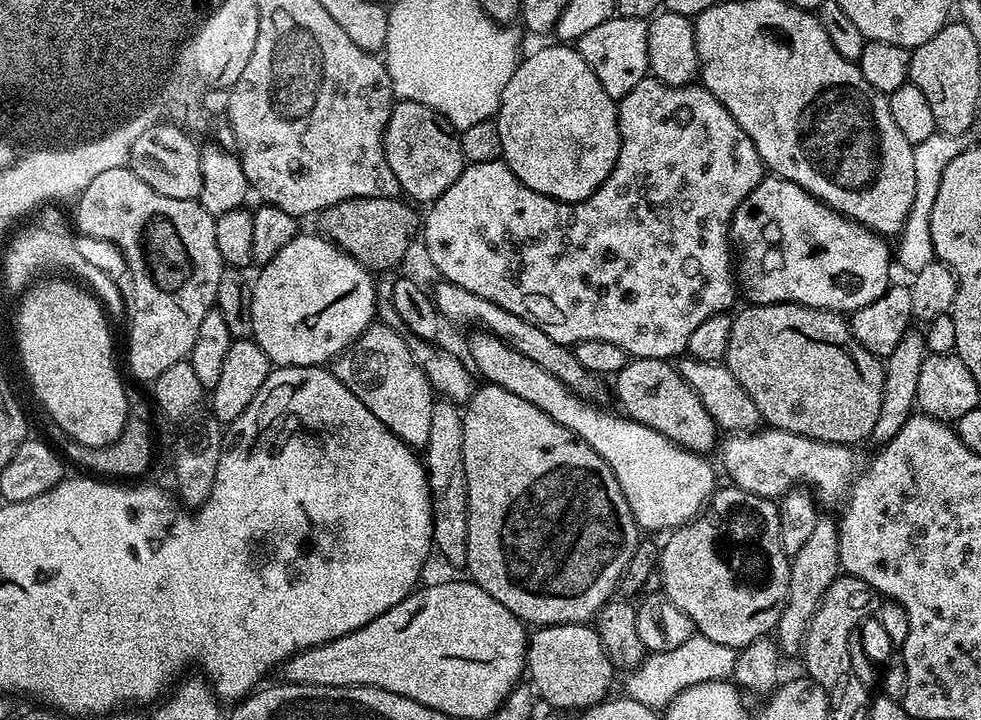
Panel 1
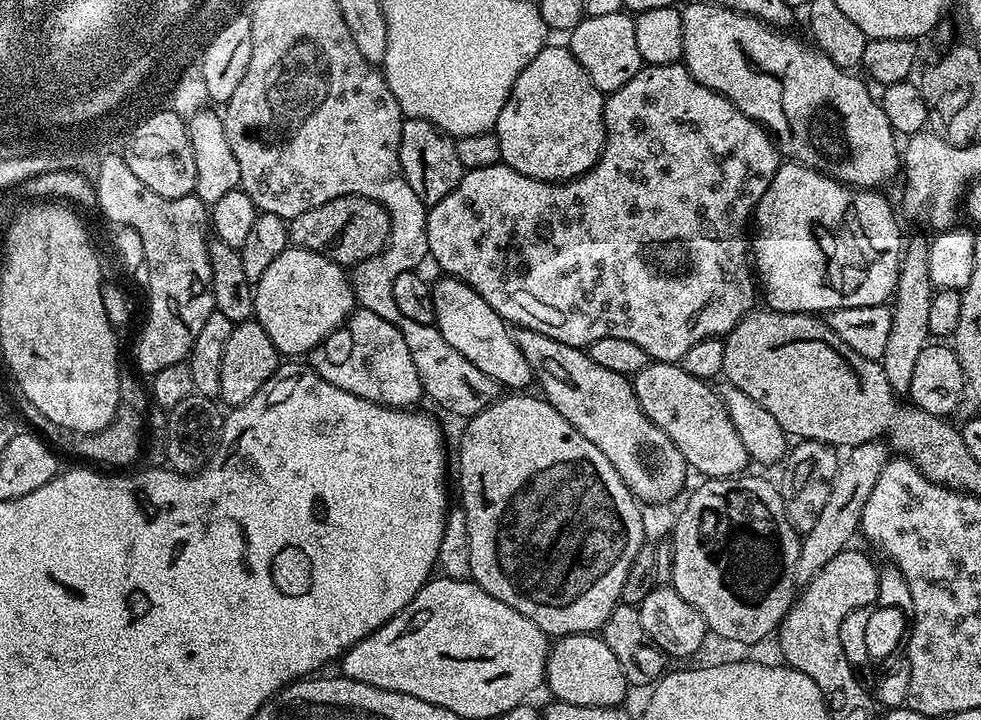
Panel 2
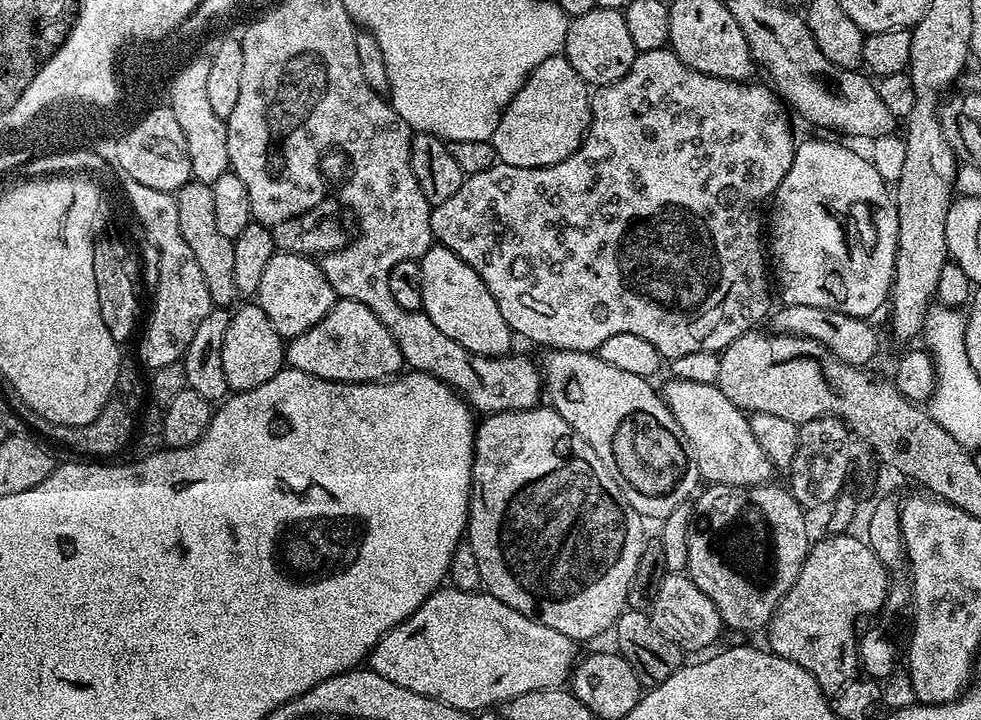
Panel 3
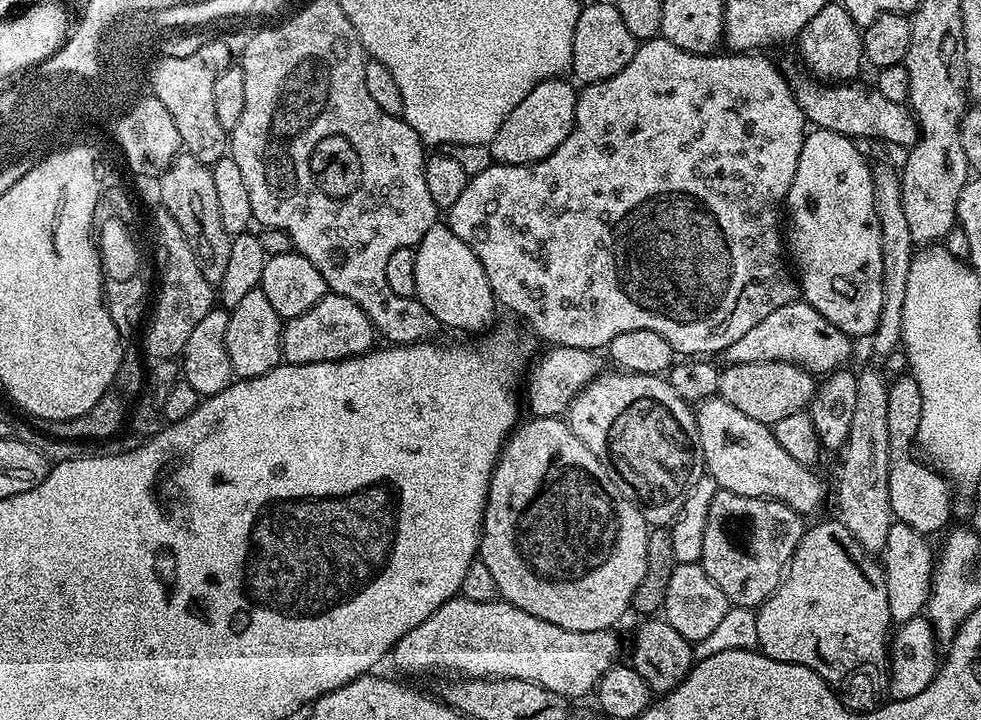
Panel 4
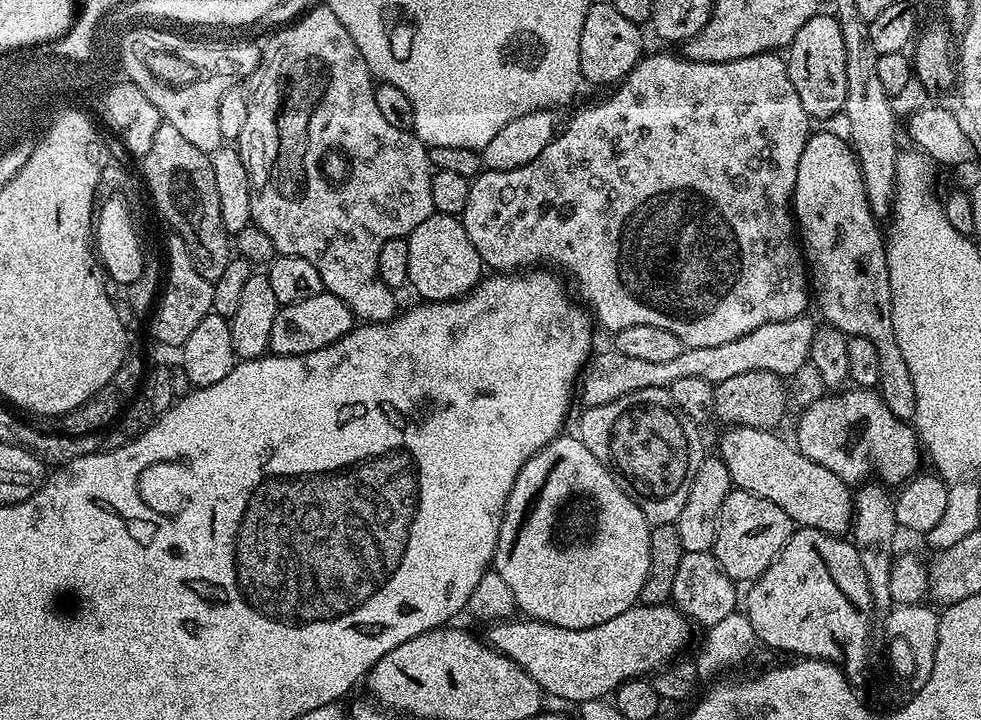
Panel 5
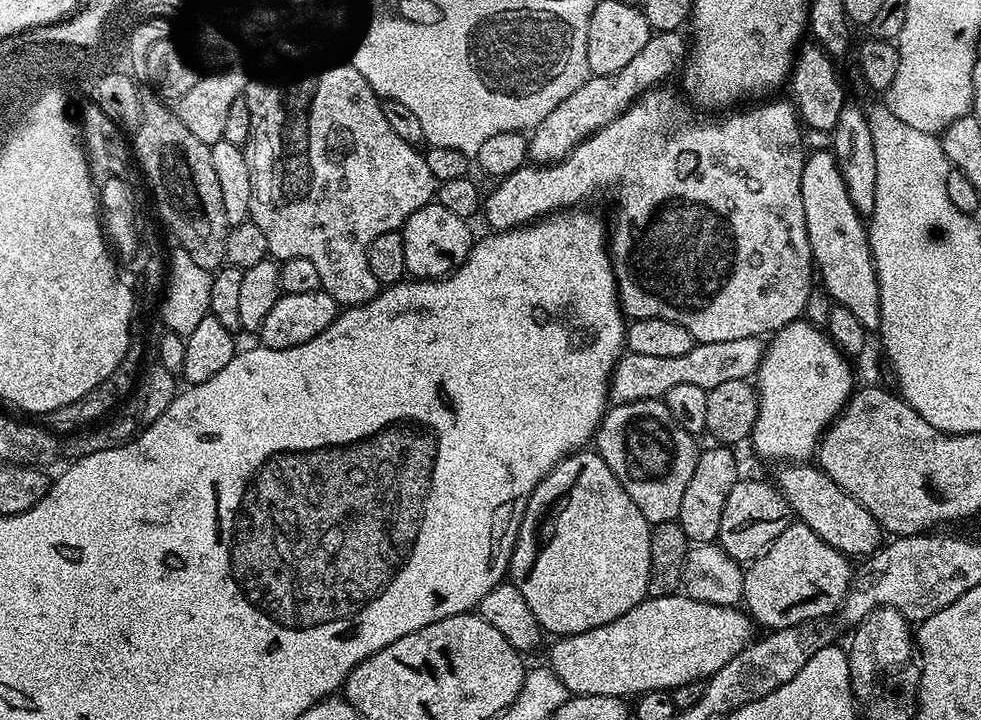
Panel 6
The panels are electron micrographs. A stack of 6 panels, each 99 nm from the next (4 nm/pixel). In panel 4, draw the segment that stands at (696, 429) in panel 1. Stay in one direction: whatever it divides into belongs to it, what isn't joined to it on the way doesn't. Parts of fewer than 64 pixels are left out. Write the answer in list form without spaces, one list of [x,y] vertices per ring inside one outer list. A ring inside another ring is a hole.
[[[719,398],[700,401],[695,413],[700,435],[700,453],[704,456],[704,467],[707,475],[716,479],[717,489],[740,494],[743,497],[762,497],[782,501],[783,504],[790,506],[803,516],[810,515],[809,513],[823,502],[826,496],[823,482],[812,472],[813,469],[794,461],[794,458],[782,449],[769,425],[756,422],[754,418],[747,418],[742,410],[735,409],[730,402]]]

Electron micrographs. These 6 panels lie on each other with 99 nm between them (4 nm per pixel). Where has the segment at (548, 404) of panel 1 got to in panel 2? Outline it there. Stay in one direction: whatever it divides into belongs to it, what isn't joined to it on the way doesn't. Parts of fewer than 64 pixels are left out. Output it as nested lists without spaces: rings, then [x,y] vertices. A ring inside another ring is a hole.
[[[444,274],[439,278],[441,280],[437,284],[431,285],[431,290],[435,325],[442,338],[446,338],[446,342],[450,342],[450,346],[454,346],[458,354],[470,358],[470,362],[474,362],[474,366],[478,366],[482,374],[490,374],[490,378],[494,378],[505,389],[527,389],[524,387],[528,383],[531,385],[534,380],[532,367],[514,342],[513,329],[497,314],[494,306],[490,306],[490,302],[486,302],[486,298],[478,294],[478,290],[474,290],[457,276]]]

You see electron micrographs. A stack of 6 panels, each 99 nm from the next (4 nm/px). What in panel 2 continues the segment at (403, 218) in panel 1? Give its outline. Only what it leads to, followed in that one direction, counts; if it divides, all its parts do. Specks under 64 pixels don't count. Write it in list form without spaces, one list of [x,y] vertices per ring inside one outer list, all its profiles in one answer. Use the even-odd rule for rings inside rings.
[[[339,196],[322,206],[314,206],[287,221],[288,242],[293,248],[305,248],[322,254],[341,266],[354,266],[376,256],[388,247],[390,218],[378,202],[365,196]]]

